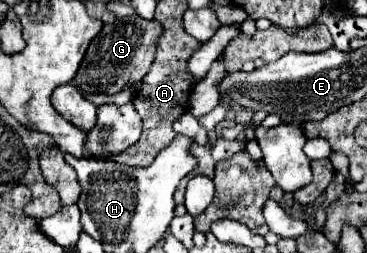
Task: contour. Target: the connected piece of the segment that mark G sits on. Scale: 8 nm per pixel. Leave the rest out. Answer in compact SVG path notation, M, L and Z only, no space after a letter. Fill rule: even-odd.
M140 16L106 24L102 32L90 42L86 56L74 76L74 84L78 86L78 90L86 94L116 94L140 82L154 60L154 46L160 30L162 26L156 20L144 20Z

